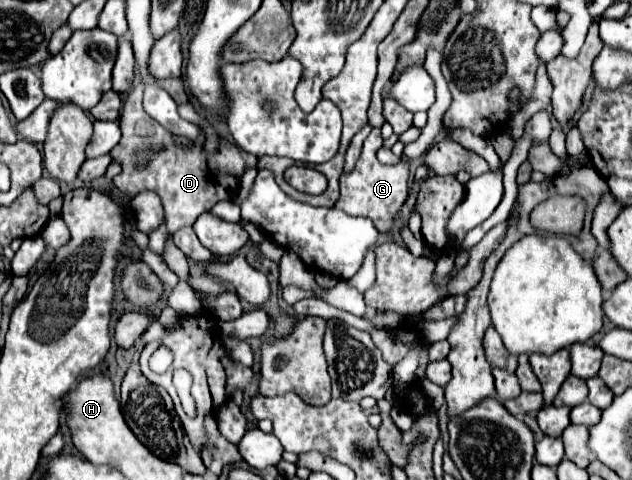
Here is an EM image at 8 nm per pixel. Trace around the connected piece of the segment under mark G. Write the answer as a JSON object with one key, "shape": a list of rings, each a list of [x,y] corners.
{"shape":[[[373,129],[369,137],[363,143],[361,157],[355,165],[355,169],[349,175],[341,177],[341,195],[339,201],[335,203],[337,209],[343,209],[349,215],[361,215],[369,217],[375,225],[377,231],[385,233],[391,229],[395,217],[399,215],[405,199],[407,199],[407,177],[409,177],[409,163],[401,161],[395,167],[385,167],[377,161],[375,153],[381,147],[381,131]]]}

